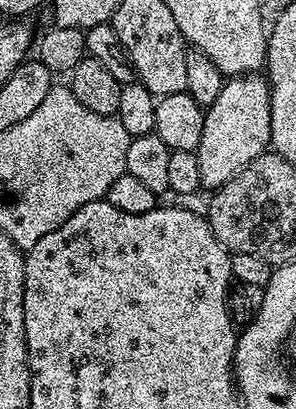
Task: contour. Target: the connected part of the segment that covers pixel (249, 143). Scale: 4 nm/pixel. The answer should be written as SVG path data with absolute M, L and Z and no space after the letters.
M261 74L234 76L225 80L219 98L205 108L203 138L199 138L197 161L199 178L209 190L223 187L239 170L243 170L255 158L270 147L271 94L269 81Z

